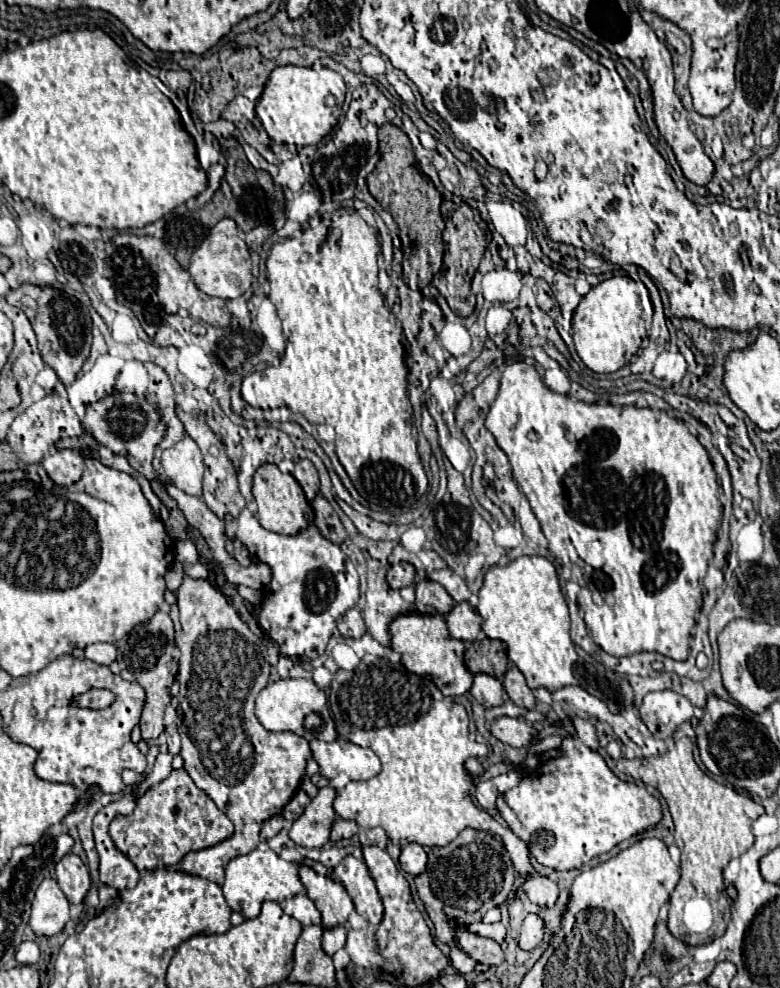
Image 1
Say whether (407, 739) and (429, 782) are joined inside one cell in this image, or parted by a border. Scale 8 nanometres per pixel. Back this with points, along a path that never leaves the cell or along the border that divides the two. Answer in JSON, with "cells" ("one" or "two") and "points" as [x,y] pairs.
{"cells":"one","points":[[424,758]]}

